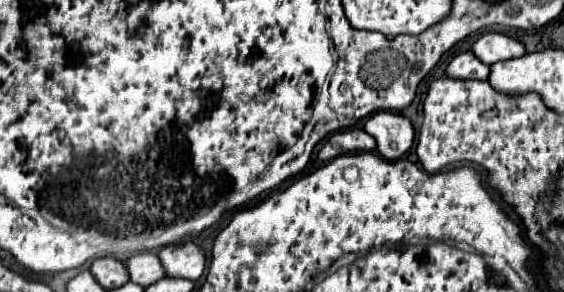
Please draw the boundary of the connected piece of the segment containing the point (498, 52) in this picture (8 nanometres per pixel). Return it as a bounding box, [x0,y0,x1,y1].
[470,32,526,64]

